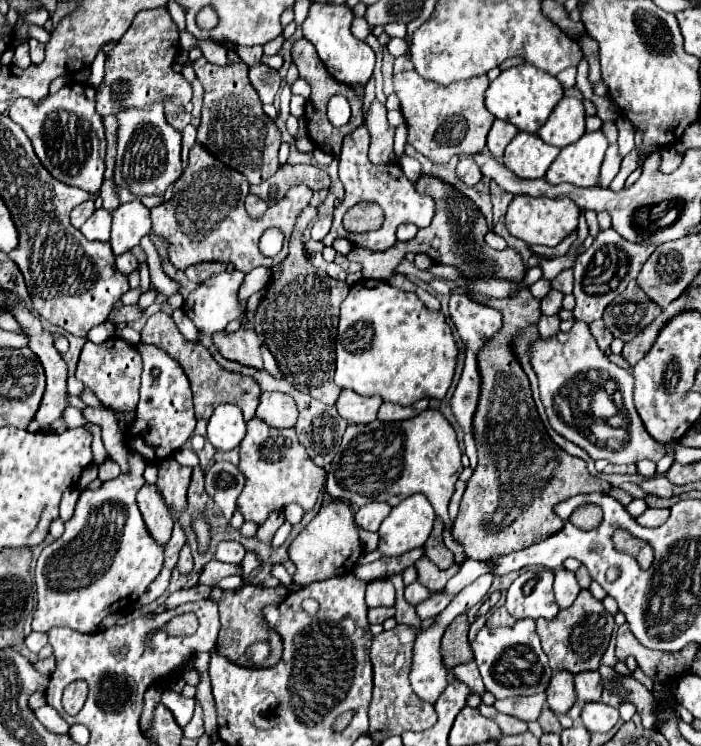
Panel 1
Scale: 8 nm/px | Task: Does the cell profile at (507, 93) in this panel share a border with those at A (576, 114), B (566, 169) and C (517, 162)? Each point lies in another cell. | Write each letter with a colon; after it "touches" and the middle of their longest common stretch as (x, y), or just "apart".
A: touches (549, 115)
B: apart
C: touches (527, 131)

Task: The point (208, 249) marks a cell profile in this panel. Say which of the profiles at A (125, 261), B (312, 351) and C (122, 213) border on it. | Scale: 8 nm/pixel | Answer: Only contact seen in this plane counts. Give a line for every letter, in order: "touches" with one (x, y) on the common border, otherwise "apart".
A: apart
B: touches (291, 234)
C: touches (150, 220)

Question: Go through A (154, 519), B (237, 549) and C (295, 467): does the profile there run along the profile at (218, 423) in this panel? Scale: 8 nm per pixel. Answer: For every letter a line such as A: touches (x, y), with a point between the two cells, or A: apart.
A: apart
B: apart
C: touches (245, 433)

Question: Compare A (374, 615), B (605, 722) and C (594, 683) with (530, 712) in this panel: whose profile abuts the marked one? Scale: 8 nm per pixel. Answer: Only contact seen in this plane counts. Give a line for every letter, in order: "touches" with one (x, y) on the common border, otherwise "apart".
A: apart
B: apart
C: apart

